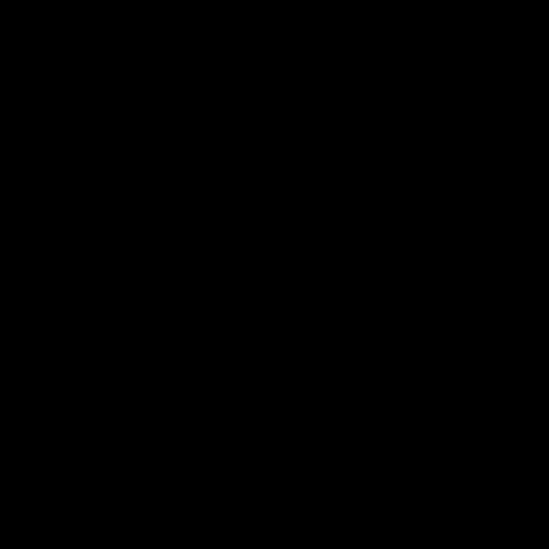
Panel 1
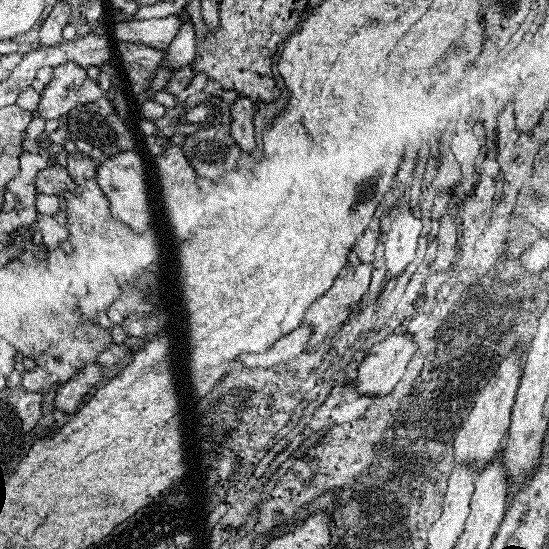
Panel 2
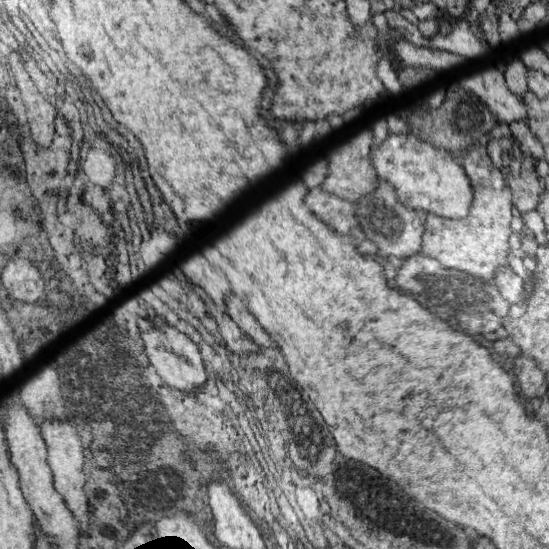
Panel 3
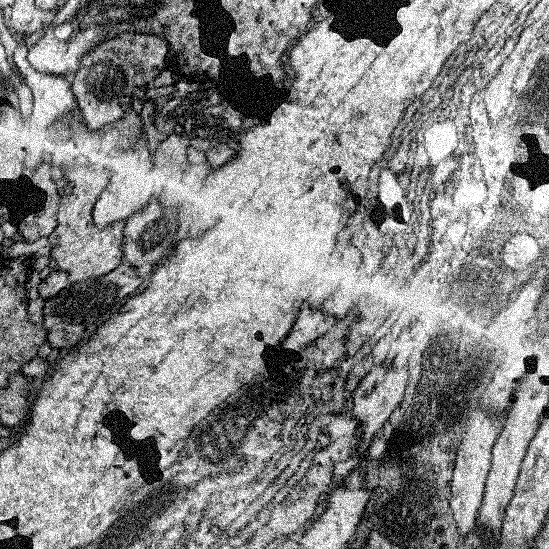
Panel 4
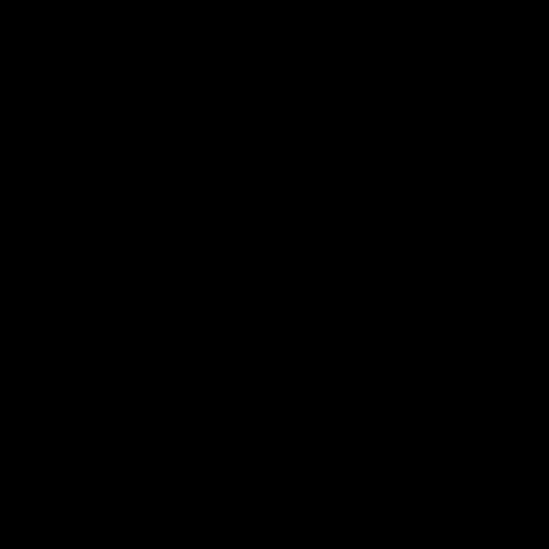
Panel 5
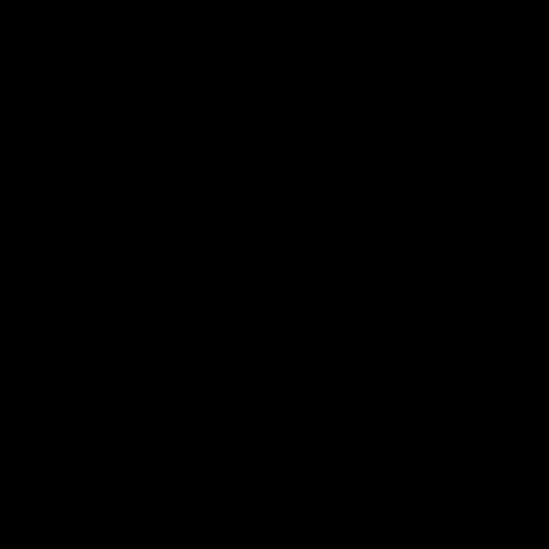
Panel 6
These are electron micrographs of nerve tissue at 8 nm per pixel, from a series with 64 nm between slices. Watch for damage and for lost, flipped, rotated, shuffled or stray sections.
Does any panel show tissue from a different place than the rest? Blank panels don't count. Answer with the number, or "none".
none

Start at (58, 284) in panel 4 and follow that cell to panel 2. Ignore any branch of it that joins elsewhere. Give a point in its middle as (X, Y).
(103, 285)

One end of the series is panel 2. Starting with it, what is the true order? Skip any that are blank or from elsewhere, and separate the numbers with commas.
2, 3, 4

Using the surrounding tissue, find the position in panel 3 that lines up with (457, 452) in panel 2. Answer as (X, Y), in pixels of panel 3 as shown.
(71, 430)

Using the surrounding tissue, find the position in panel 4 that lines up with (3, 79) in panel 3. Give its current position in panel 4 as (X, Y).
(542, 58)

